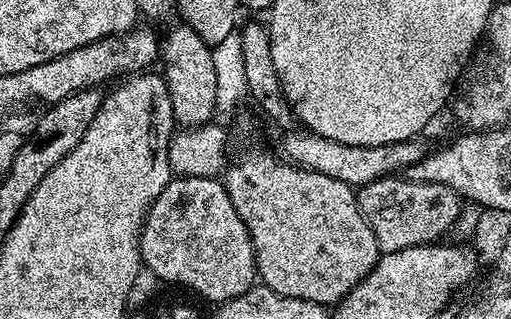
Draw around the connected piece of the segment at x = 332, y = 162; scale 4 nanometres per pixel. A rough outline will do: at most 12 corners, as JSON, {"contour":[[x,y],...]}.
{"contour":[[287,132],[279,156],[353,188],[426,154],[417,138],[352,146]]}

